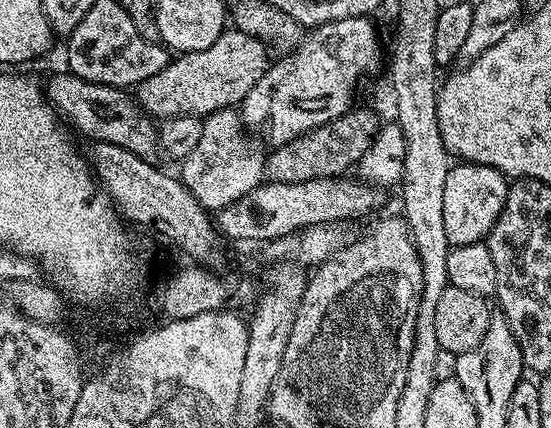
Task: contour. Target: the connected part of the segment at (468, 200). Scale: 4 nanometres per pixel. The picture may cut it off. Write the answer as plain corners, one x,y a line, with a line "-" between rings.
457,163
450,168
447,183
443,183
443,231
447,233
450,246
466,245
476,241
485,241
493,229
493,224
503,211
503,203
509,194
510,182
505,174
495,167

